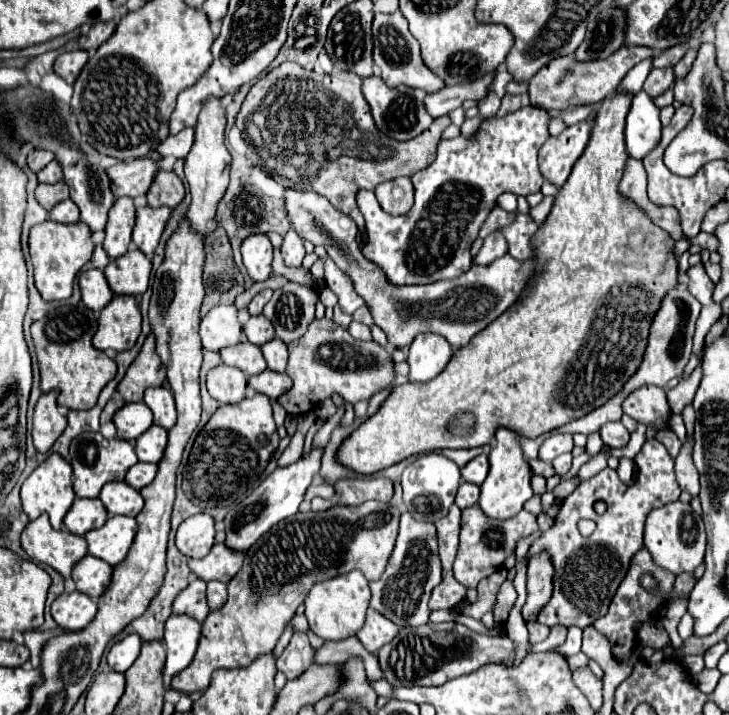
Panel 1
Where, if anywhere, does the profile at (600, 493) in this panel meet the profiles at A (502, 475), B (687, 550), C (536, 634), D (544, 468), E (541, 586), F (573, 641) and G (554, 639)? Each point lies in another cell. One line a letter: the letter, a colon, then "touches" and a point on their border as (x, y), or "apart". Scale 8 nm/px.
A: apart
B: touches (647, 516)
C: touches (544, 623)
D: apart
E: touches (552, 579)
F: touches (576, 626)
G: touches (559, 625)

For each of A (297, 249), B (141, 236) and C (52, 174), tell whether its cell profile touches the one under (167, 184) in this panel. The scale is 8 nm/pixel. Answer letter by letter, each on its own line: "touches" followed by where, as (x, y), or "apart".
A: apart
B: touches (157, 207)
C: apart

